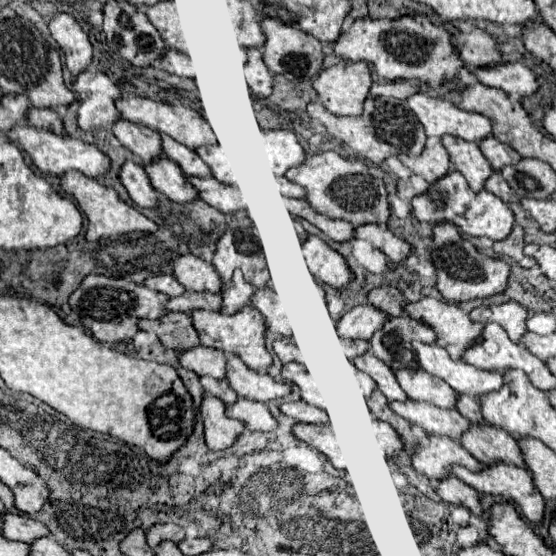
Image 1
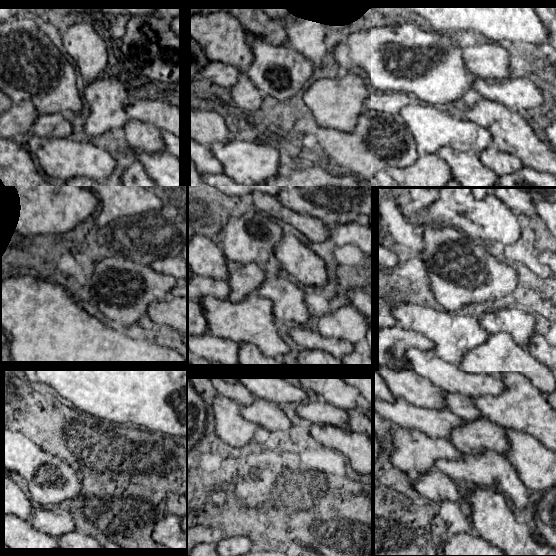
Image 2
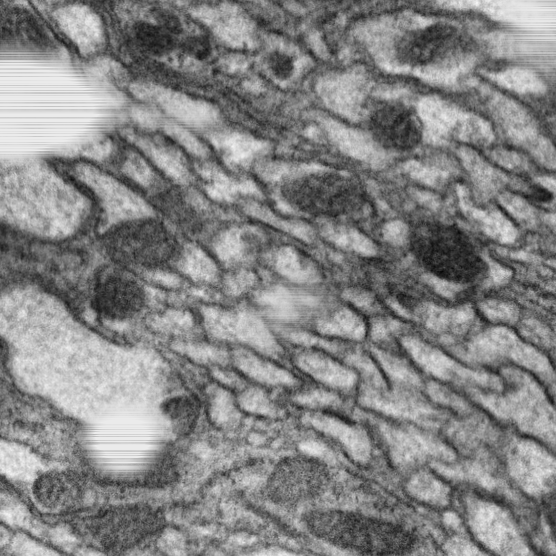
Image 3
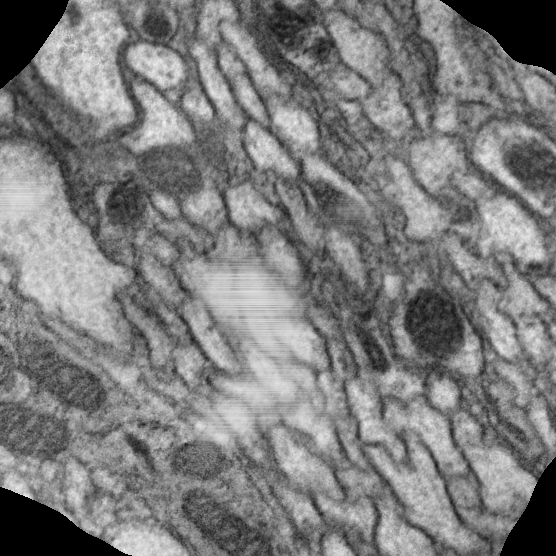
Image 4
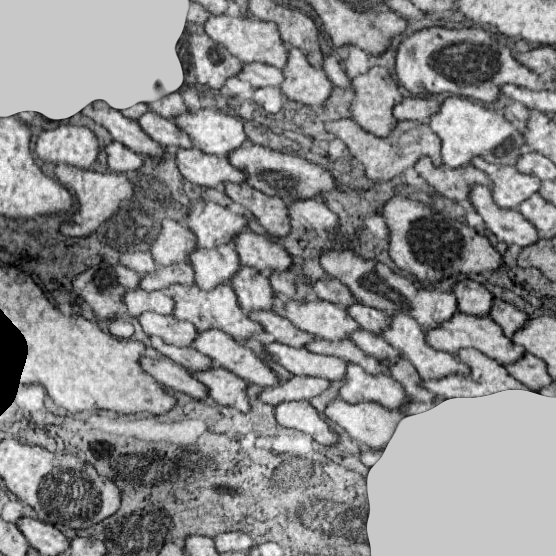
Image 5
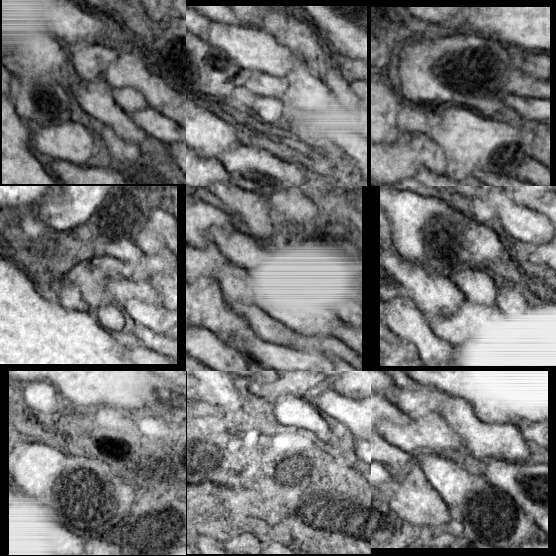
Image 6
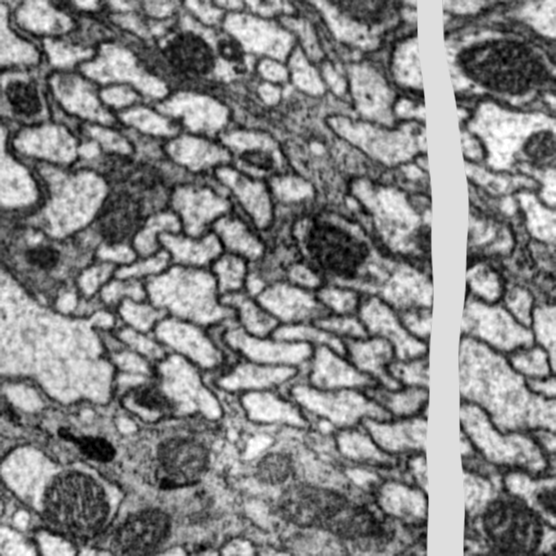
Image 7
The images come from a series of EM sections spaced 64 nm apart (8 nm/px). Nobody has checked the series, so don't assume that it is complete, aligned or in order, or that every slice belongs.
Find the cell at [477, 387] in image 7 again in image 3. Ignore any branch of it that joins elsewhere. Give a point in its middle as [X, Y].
[525, 403]

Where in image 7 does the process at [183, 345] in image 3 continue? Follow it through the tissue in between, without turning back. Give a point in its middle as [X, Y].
[141, 315]

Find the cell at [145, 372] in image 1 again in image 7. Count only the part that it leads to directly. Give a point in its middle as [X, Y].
[3, 331]

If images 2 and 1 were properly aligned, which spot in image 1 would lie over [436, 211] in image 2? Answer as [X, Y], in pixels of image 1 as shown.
[439, 205]

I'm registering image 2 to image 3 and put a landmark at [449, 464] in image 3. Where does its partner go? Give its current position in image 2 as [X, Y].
[447, 457]

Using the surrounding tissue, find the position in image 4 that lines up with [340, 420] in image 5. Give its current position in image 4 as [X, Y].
[266, 433]

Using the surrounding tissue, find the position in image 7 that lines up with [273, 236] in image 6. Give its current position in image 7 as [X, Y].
[278, 227]

